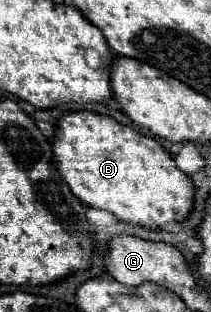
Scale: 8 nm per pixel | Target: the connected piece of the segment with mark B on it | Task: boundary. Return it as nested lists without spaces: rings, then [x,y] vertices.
[[[71,112],[59,120],[55,138],[53,138],[55,166],[63,174],[71,192],[87,206],[97,210],[111,212],[119,222],[129,226],[141,226],[149,230],[159,230],[169,222],[183,222],[193,210],[195,202],[195,184],[191,178],[181,172],[173,156],[153,138],[139,134],[137,130],[119,124],[111,116],[95,112]]]

